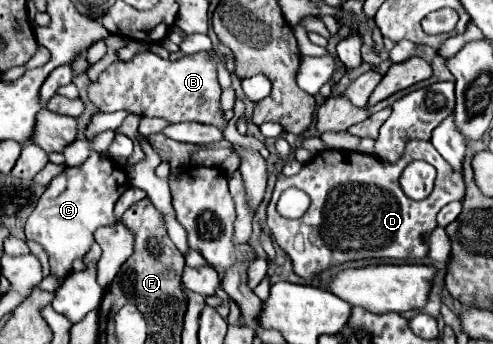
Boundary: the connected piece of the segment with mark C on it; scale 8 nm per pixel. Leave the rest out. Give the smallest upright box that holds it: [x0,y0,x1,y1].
[26,153,128,283]

